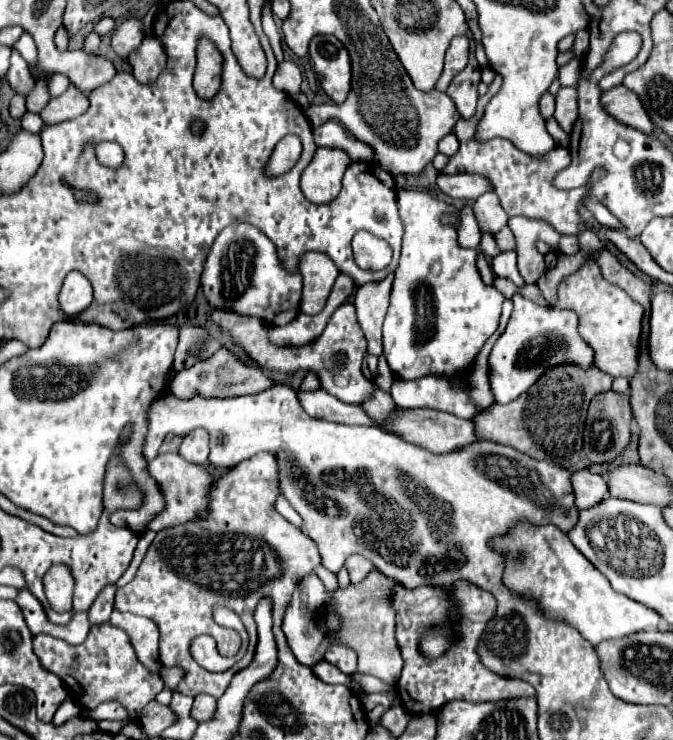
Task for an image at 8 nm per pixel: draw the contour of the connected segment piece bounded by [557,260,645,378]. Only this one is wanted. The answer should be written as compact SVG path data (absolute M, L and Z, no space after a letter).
M587 260L581 270L563 278L559 286L559 308L575 310L579 314L579 334L595 350L595 366L613 378L633 378L639 366L639 344L641 344L641 322L643 306L619 290L619 286L607 282L595 260Z

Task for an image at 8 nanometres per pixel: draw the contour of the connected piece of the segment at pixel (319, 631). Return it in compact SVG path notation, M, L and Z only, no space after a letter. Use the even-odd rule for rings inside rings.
M371 572L361 584L349 584L347 588L337 586L335 590L327 590L317 574L305 576L299 582L283 620L283 632L295 658L301 664L313 668L325 658L327 646L333 640L339 640L343 642L343 646L355 650L359 658L359 674L377 676L383 682L395 684L403 668L403 658L395 642L395 610L391 606L393 582L395 580L387 578L385 574ZM315 614L319 614L319 618L323 618L325 622L315 622ZM329 614L337 614L341 618L339 630L331 630L327 626Z

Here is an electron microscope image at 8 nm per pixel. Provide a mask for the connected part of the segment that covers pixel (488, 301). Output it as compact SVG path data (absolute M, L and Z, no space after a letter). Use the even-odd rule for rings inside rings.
M409 189L397 191L397 206L405 232L391 290L391 306L383 324L383 356L401 380L415 380L429 374L465 376L485 340L497 330L505 298L481 280L476 264L479 251L461 248L457 244L457 230L441 224L445 212L457 212L453 206L439 202L427 192L409 192ZM433 297L436 324L435 330L429 330Z

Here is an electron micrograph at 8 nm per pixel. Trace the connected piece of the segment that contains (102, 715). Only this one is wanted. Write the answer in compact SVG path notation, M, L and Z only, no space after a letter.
M116 701L104 702L95 710L88 712L88 718L94 720L114 720L122 721L128 716L126 708Z

